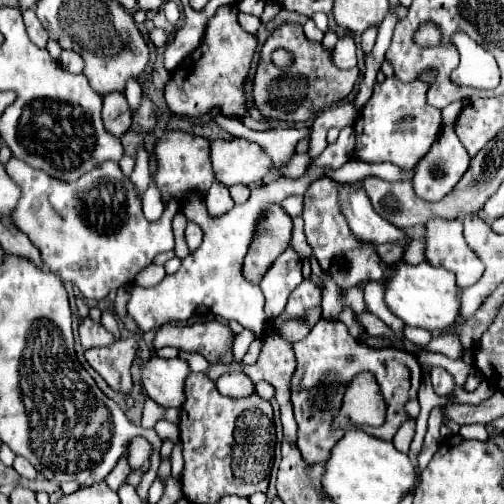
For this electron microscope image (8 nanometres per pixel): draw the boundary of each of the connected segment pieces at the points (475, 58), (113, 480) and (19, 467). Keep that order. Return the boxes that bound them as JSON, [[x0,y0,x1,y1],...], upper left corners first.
[[451,33,499,89],[105,455,131,491],[13,457,37,479]]

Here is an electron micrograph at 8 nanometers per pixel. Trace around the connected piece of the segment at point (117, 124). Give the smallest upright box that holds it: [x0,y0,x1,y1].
[103,91,133,137]

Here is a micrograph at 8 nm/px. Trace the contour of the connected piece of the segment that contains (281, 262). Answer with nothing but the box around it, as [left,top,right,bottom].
[261,247,303,319]

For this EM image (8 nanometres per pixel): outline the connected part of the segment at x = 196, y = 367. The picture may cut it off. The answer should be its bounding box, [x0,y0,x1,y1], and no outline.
[178,350,209,373]

